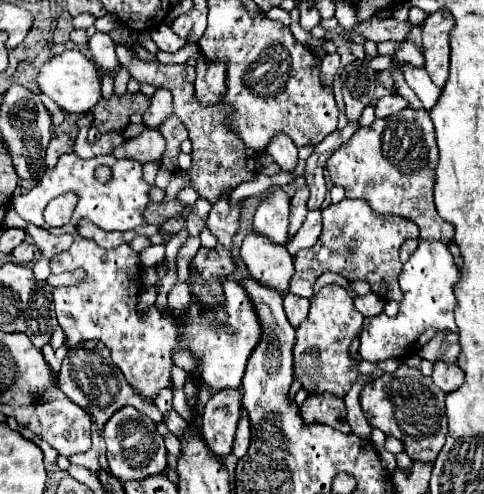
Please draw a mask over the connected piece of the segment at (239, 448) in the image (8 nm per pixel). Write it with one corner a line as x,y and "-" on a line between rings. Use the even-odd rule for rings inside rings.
242,417
238,421
238,431
236,431
236,439
234,439
232,453
240,459
240,457
246,455
248,445
250,445
250,419
248,417

